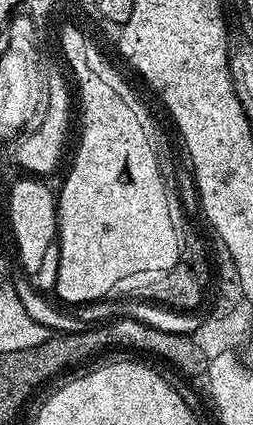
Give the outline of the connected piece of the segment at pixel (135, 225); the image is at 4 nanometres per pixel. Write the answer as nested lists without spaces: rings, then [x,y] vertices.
[[[84,87],[78,99],[84,109],[84,128],[78,132],[78,139],[83,141],[84,147],[75,144],[76,160],[64,179],[64,188],[58,191],[60,264],[56,267],[55,298],[61,304],[103,300],[102,292],[108,290],[109,284],[128,272],[145,268],[155,272],[176,271],[180,263],[181,235],[173,233],[168,219],[165,193],[161,190],[156,165],[144,139],[148,132],[145,120],[136,123],[132,111],[113,91],[108,91],[108,87]]]

